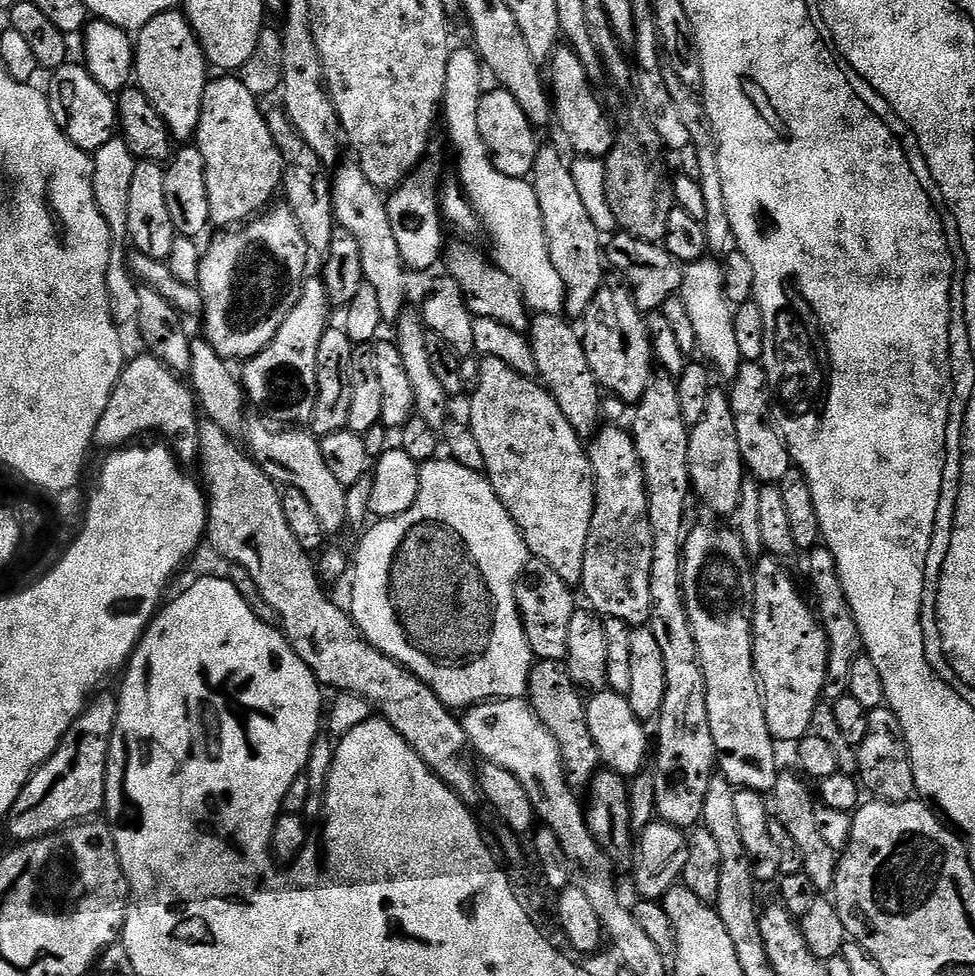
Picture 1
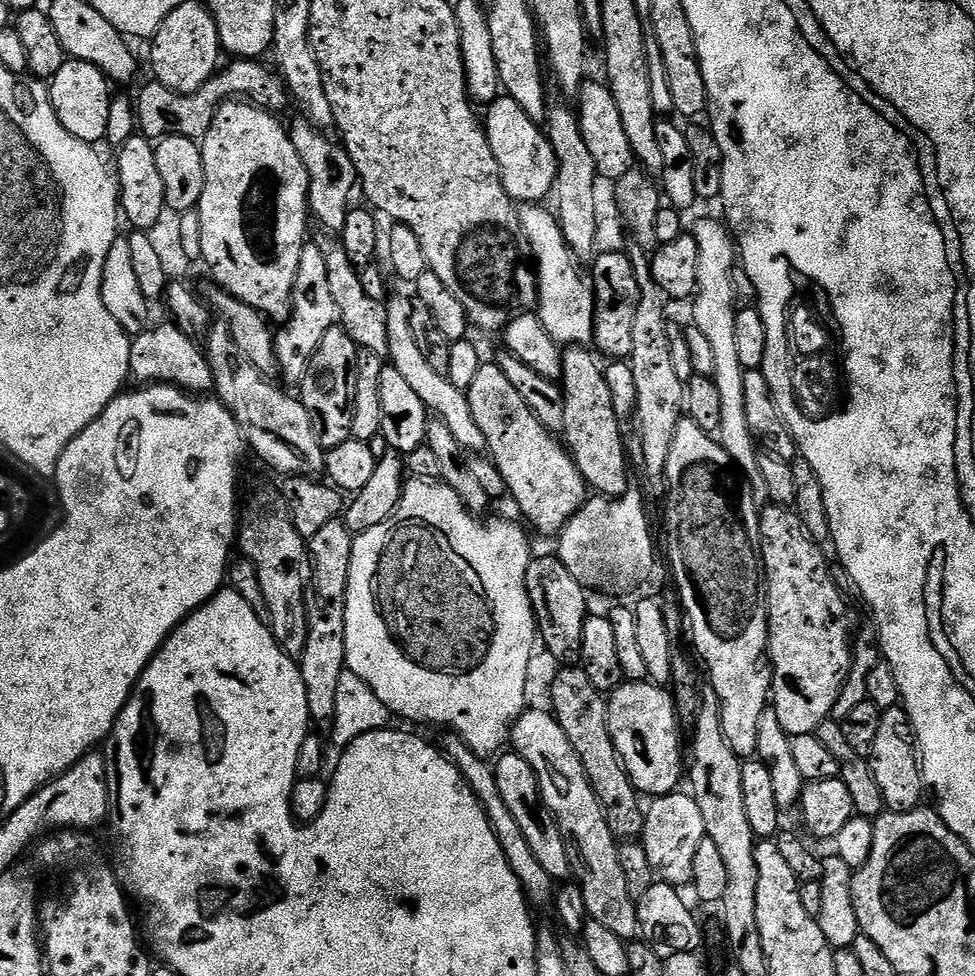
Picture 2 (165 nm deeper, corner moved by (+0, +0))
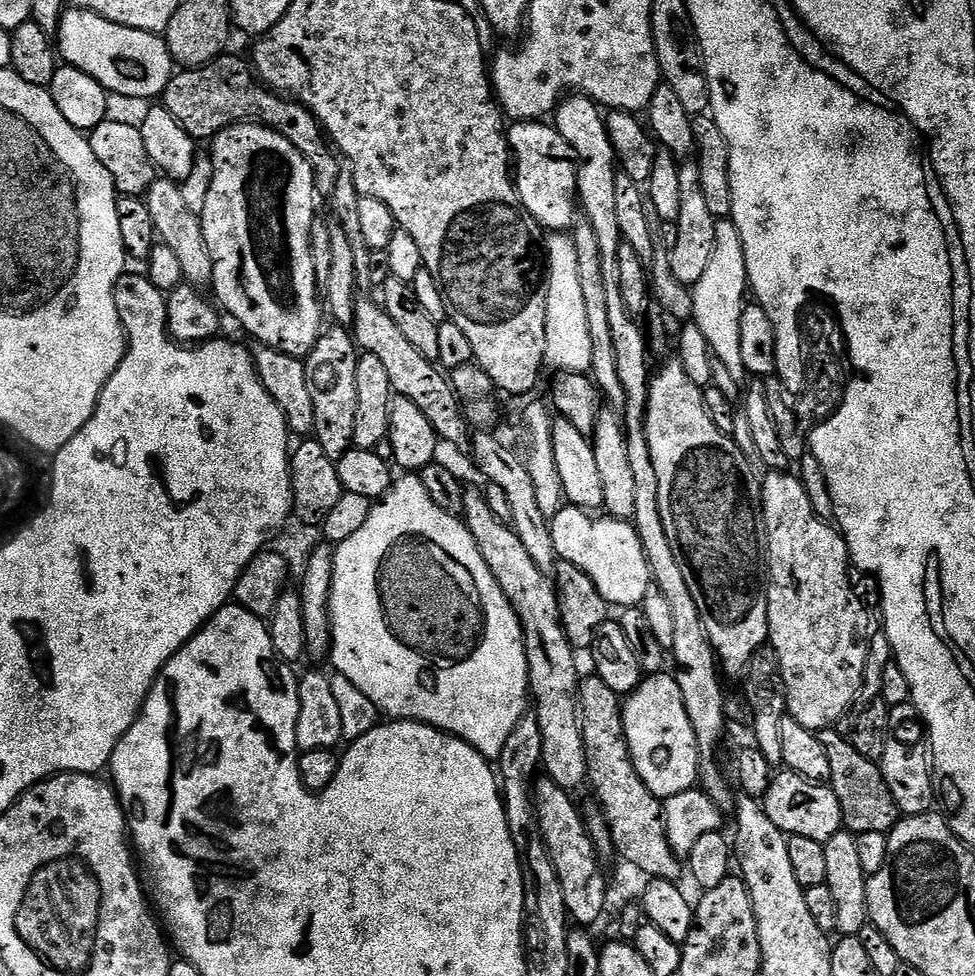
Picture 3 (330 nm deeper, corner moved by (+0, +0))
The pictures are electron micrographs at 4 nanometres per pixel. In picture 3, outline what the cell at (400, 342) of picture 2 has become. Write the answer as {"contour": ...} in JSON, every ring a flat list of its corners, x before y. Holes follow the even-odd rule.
{"contour":[[477,431,470,440,470,452,476,455,476,464,480,467,480,472,485,477,487,483,499,486,506,493,506,499,510,502,511,527,518,534,522,546,526,546,530,558,546,574,555,569,558,559,554,550,554,538,552,537,552,525,550,517,542,514,538,507,538,498,534,491,534,482,530,478,530,470,523,459,520,460,503,444,491,431]]}

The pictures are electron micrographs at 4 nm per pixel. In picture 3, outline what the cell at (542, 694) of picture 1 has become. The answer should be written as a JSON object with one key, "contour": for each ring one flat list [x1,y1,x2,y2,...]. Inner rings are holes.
{"contour":[[588,674,581,679,578,689,578,703,580,705,580,725,582,726,582,742,586,746,586,762,588,763,588,780,596,787,596,800,601,812,608,820,608,829,612,835,612,846,615,855,621,860,638,866,654,880,679,881,680,868,682,872,681,857,672,853,668,839,666,838,666,826,662,815,662,801,660,797,650,794,638,774,638,770,632,761,632,755,626,742,624,733,624,709,622,697,610,690,602,678,595,674]]}

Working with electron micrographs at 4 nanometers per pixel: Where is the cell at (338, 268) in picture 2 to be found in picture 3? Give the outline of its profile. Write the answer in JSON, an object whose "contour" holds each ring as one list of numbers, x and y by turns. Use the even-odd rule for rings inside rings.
{"contour":[[357,299,350,331,360,352,374,354,390,377,390,386,396,396,406,398,422,410,426,422,434,426,436,435,445,445,467,449,470,444,470,428,464,419,459,398,452,388,451,379,433,361,424,357,405,336,398,325,390,319,390,314,376,301],[444,375,444,376,443,376]]}

